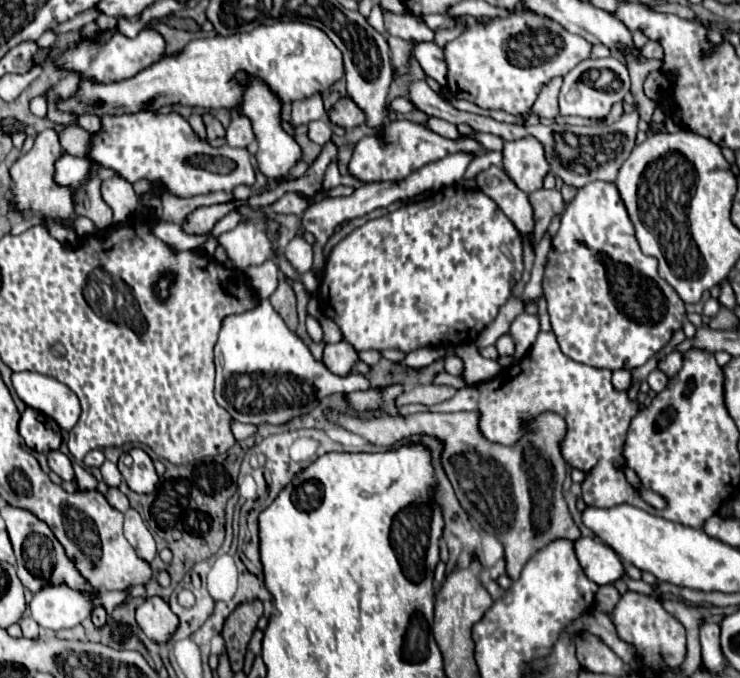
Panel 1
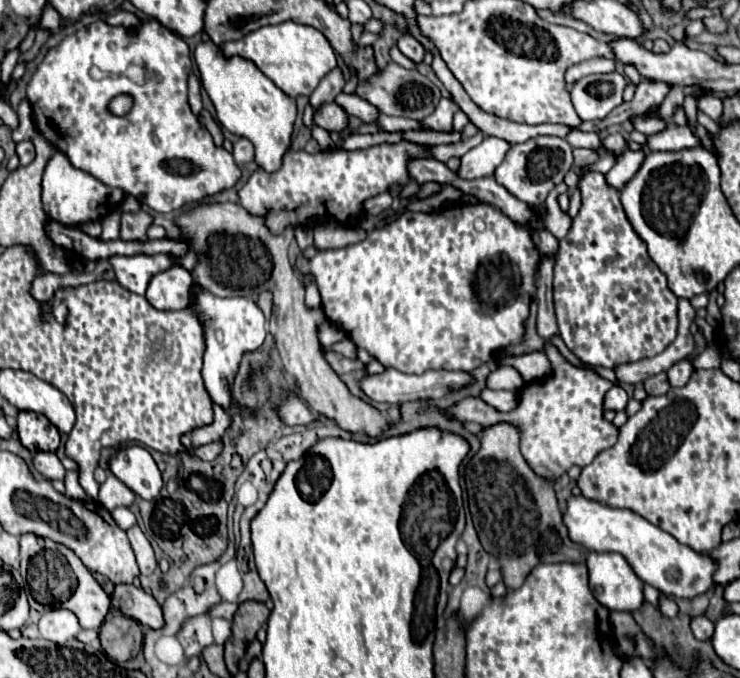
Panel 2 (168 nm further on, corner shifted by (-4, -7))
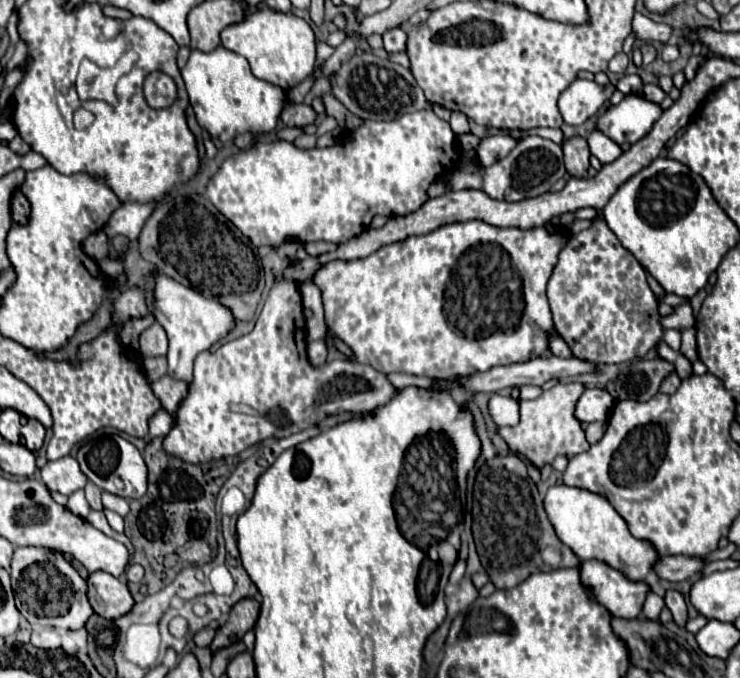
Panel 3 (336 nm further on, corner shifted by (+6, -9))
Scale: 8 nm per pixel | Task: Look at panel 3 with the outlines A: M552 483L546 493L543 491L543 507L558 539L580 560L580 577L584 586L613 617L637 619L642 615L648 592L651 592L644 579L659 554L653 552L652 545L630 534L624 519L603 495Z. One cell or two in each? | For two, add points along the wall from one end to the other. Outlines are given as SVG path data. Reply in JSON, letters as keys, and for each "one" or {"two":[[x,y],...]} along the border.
{"A":{"two":[[581,562],[595,558],[614,568],[618,568],[632,580],[643,581]]}}

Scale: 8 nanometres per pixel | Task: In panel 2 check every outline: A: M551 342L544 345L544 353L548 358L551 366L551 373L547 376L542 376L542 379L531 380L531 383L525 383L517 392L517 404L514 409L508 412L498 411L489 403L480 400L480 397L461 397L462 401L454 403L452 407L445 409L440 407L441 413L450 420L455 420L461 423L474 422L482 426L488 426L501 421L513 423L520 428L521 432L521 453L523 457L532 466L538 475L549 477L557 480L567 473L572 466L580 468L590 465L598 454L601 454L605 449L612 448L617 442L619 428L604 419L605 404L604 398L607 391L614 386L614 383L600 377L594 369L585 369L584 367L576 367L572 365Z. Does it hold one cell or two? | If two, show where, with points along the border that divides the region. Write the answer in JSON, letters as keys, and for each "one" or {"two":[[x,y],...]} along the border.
{"A":"one"}

